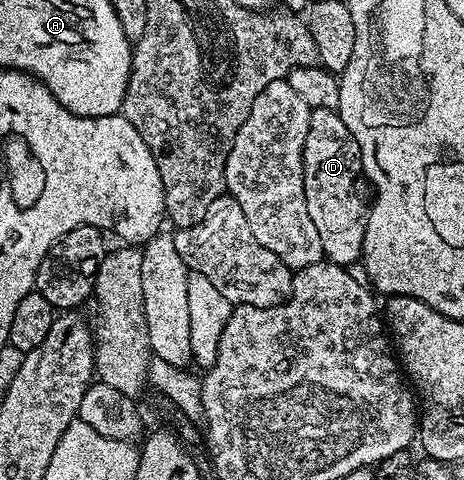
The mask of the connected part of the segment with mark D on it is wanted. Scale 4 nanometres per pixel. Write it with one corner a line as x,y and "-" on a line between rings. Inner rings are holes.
313,108
308,121
308,137
304,137
304,153
302,154
304,169
304,201
308,201
308,214
312,217
312,225
316,225
316,233
320,233
322,254
329,262
349,268
350,263
357,264
362,257
366,219
370,215
368,202
368,180
362,170
362,154
358,148
356,137
344,125
344,121
335,109

